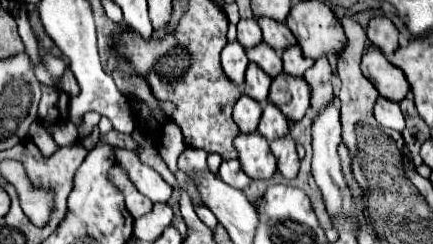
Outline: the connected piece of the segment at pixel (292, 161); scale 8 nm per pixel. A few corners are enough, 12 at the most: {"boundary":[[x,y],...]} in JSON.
{"boundary":[[290,135],[274,139],[270,149],[278,171],[294,179],[300,169],[296,143]]}

